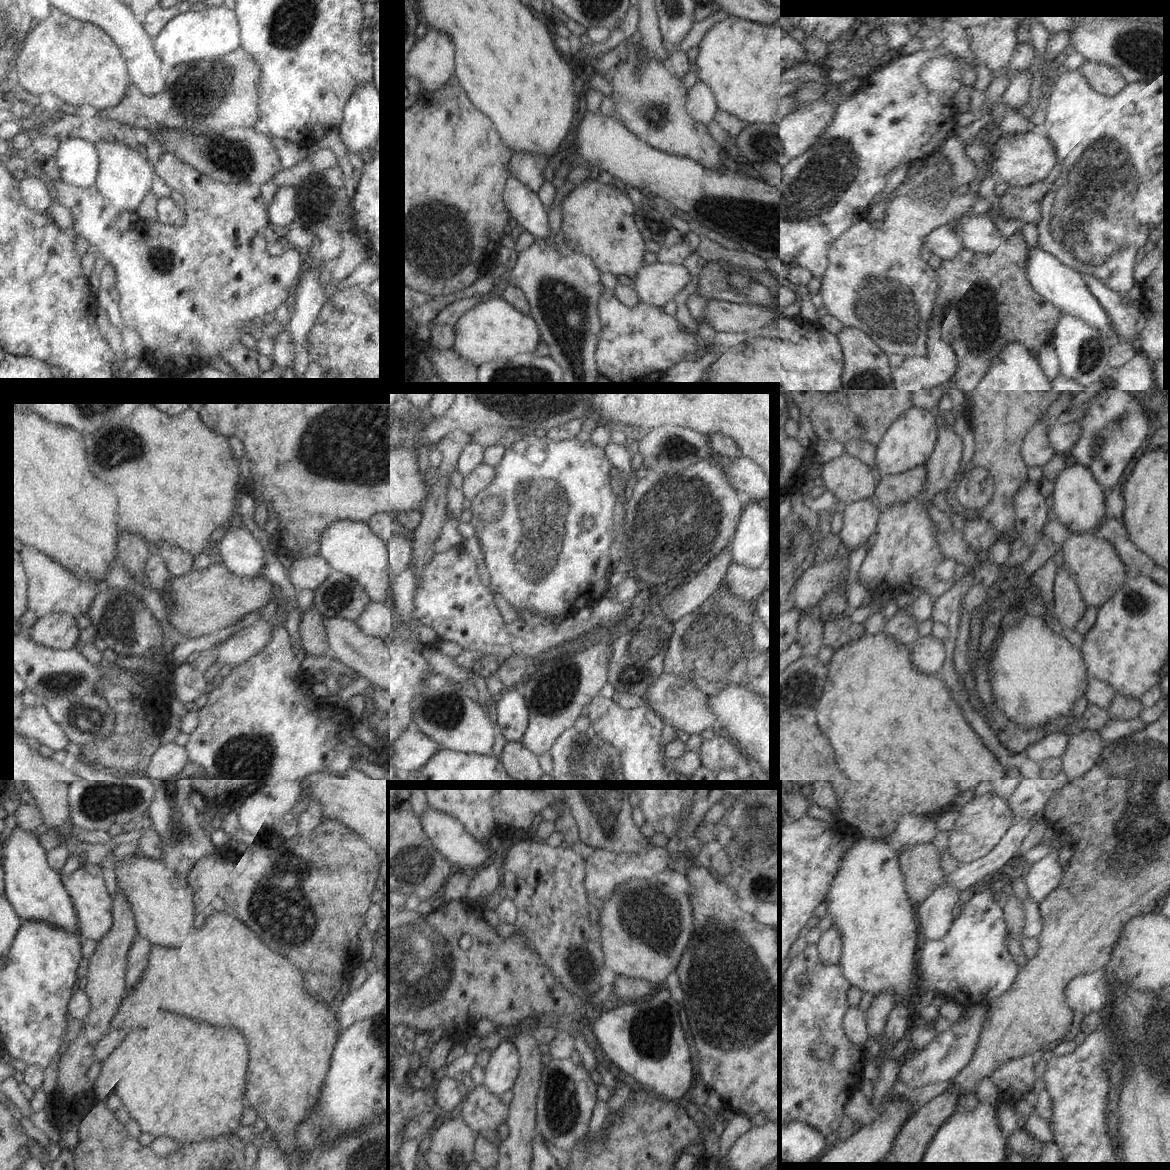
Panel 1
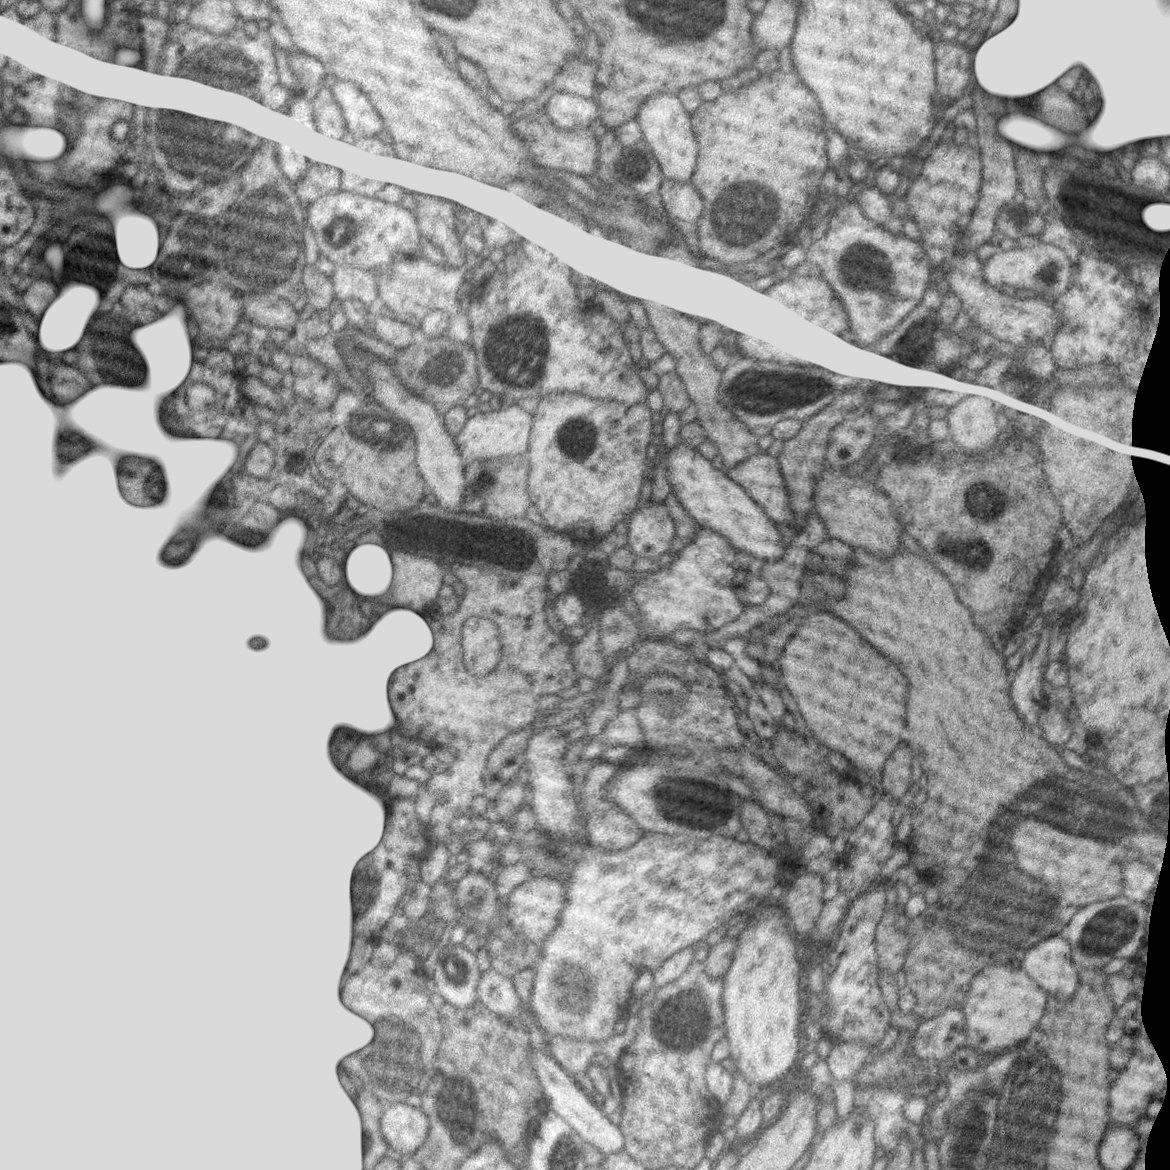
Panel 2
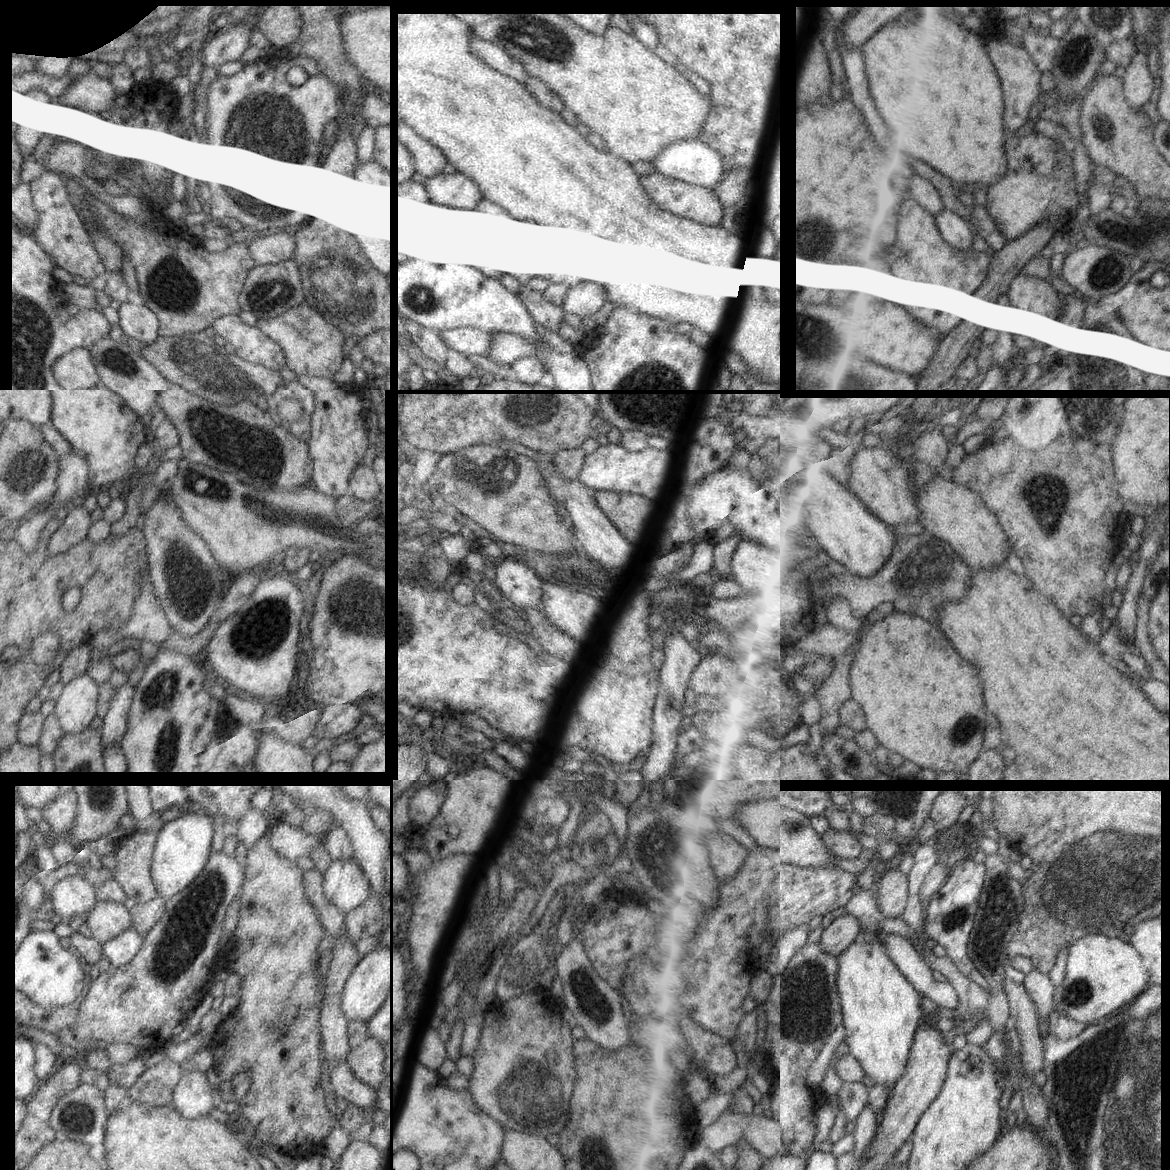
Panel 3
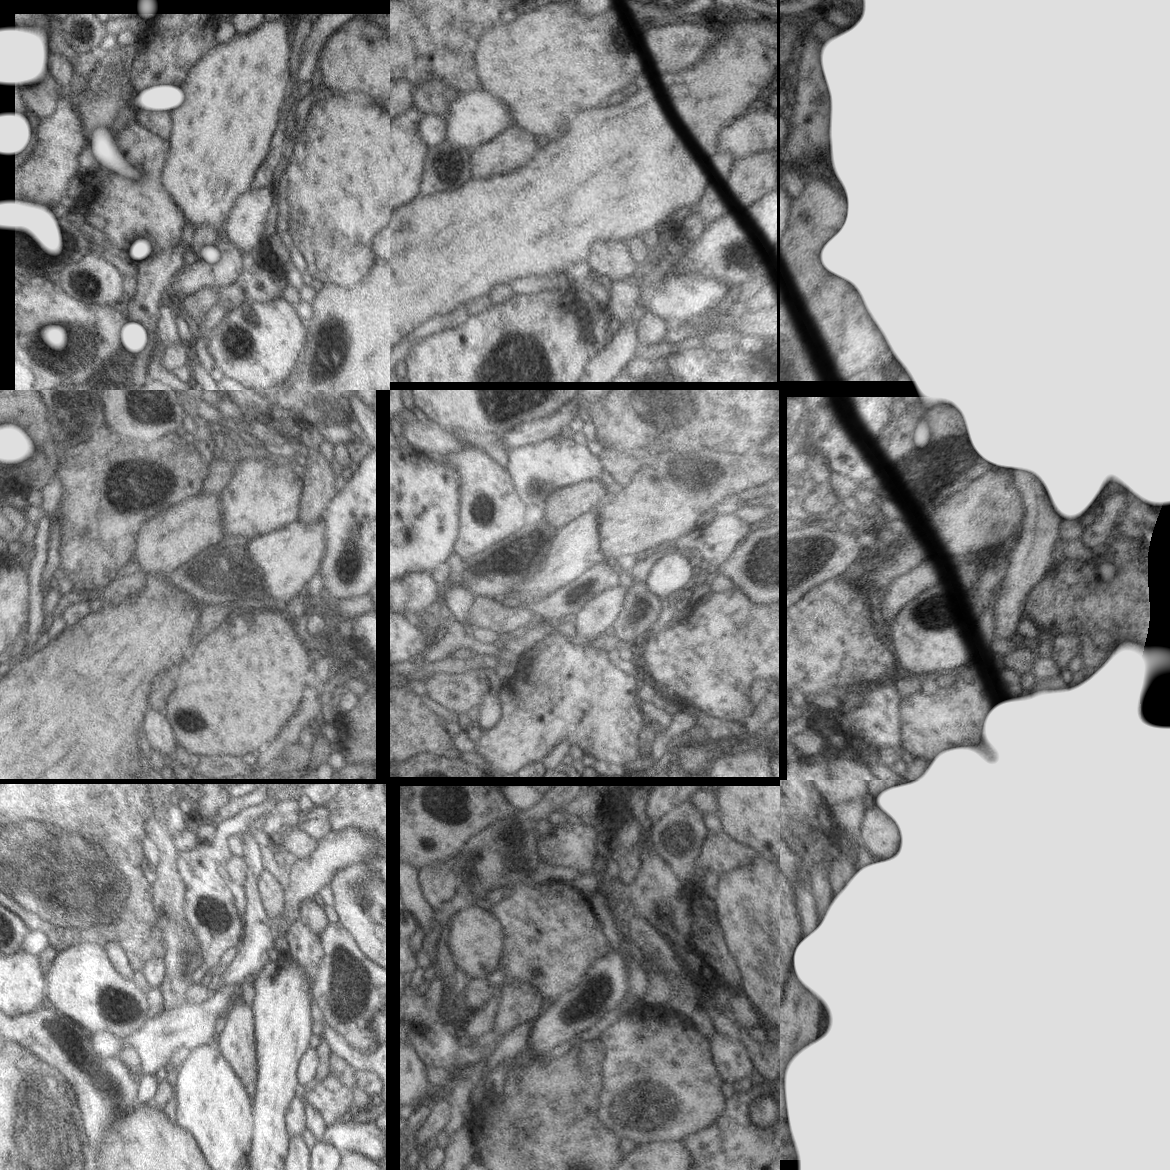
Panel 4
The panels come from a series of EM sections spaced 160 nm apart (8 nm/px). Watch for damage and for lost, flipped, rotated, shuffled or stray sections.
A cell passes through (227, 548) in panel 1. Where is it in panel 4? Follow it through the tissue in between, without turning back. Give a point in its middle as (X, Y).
(476, 117)

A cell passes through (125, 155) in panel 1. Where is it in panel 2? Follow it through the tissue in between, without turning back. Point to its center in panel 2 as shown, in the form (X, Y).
(408, 582)

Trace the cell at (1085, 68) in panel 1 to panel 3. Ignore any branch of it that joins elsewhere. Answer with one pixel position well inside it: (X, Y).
(727, 853)

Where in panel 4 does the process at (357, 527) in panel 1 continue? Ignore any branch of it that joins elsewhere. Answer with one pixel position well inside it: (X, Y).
(399, 168)

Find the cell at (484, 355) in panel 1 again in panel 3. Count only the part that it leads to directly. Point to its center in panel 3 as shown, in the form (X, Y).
(884, 332)

